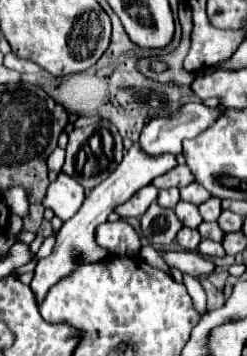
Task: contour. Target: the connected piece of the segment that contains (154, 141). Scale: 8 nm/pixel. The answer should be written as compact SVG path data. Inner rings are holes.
M200 99L190 101L180 107L170 117L156 117L148 125L144 125L142 135L138 139L138 147L154 157L154 155L164 155L164 153L180 153L182 151L182 141L200 135L220 115L224 115L228 107L216 105L208 107Z

